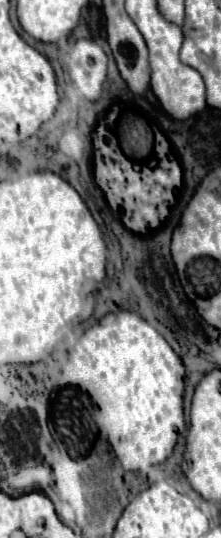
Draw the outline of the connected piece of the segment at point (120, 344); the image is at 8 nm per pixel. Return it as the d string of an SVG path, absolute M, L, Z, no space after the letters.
M115 312L101 318L97 324L85 330L75 348L69 352L69 362L65 362L65 382L75 384L91 396L93 420L103 430L103 436L115 450L121 466L129 472L145 470L153 464L163 462L175 448L179 432L185 430L183 416L183 378L185 368L181 358L165 342L165 338L149 326L135 312Z

